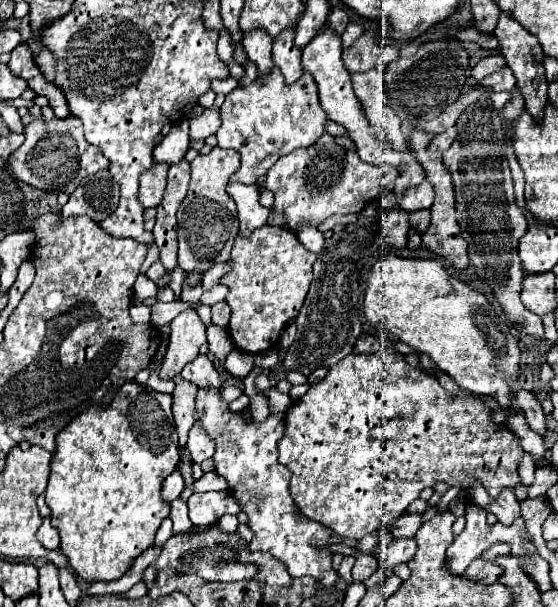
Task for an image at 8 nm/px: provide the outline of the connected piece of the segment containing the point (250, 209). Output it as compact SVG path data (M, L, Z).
M229 185L227 193L237 205L239 235L249 237L257 227L267 223L271 211L259 203L257 185Z

